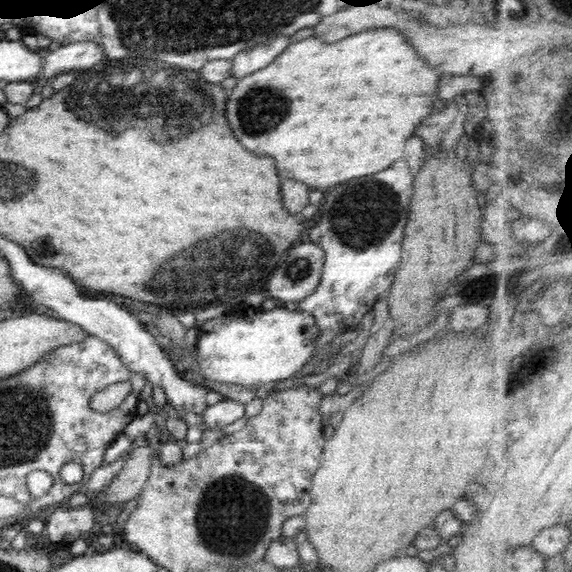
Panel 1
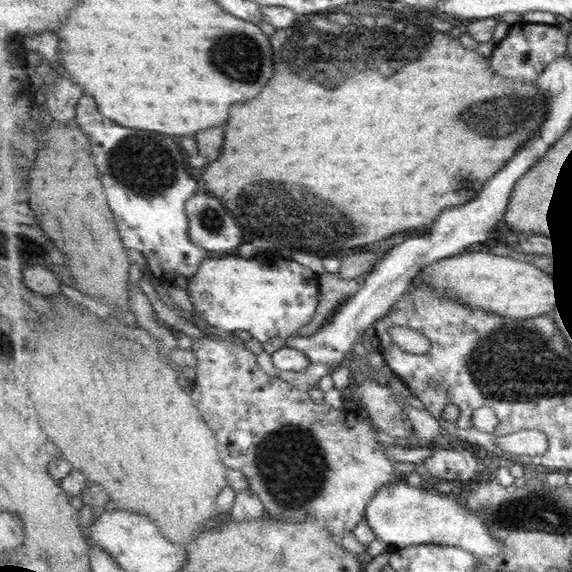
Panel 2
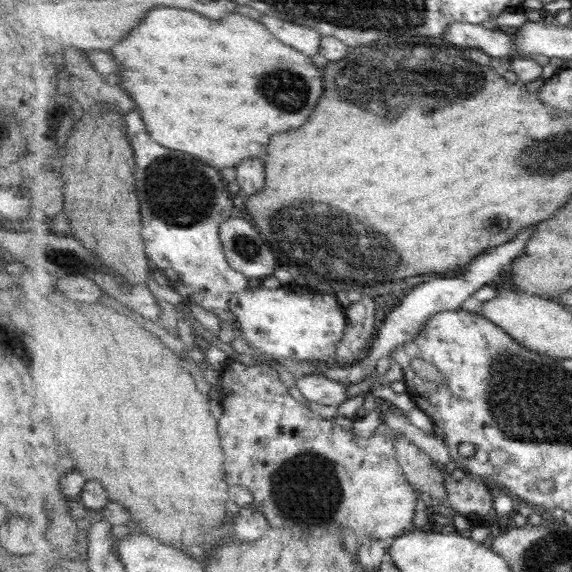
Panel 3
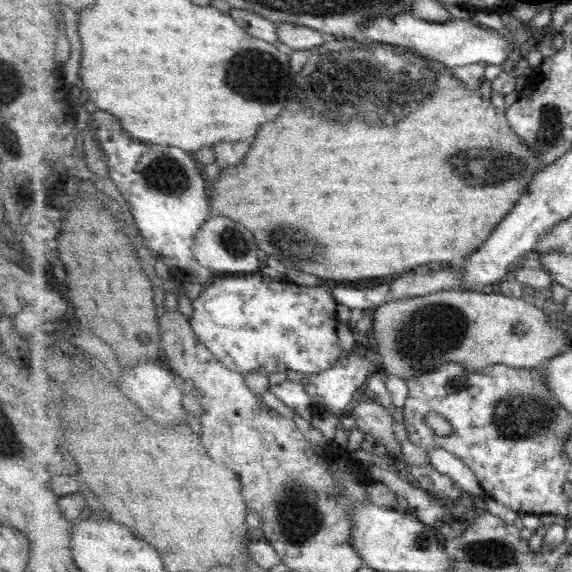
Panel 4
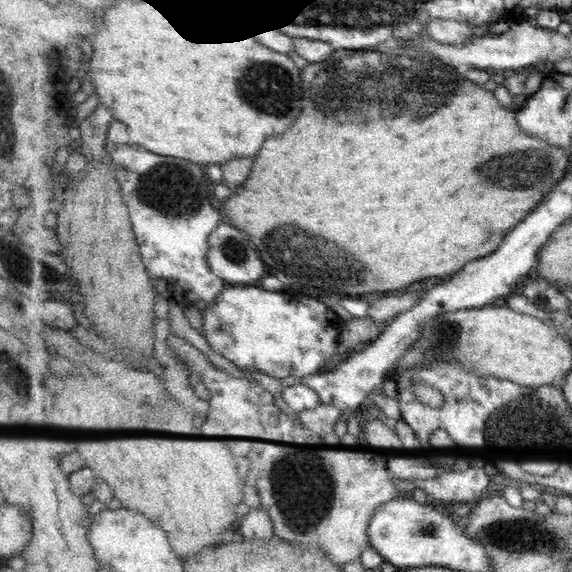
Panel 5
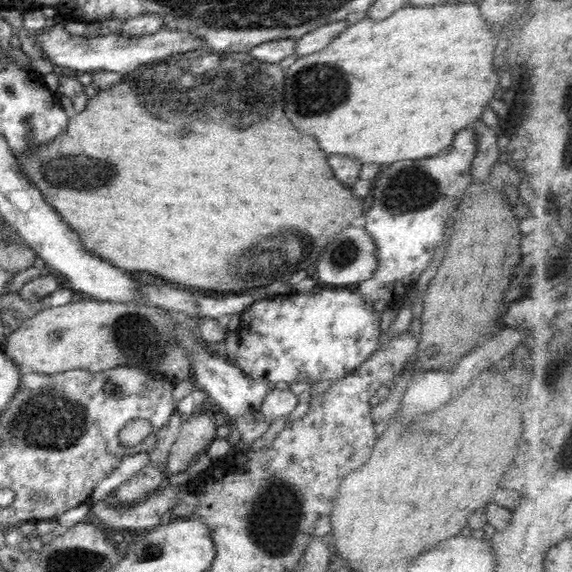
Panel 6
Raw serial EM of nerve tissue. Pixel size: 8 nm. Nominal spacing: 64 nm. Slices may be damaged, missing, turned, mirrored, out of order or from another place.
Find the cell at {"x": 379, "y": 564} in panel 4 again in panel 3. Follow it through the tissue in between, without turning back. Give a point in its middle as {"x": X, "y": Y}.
{"x": 429, "y": 557}

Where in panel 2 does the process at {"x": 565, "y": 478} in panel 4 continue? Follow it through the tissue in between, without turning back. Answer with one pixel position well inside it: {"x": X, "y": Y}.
{"x": 522, "y": 369}

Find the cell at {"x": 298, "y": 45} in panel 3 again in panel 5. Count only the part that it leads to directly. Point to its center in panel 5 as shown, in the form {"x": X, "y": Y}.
{"x": 274, "y": 39}

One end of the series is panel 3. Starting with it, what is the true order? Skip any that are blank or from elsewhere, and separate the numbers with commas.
3, 1, 2, 5, 6, 4

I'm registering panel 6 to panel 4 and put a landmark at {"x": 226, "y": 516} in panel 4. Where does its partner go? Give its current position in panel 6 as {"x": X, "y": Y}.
{"x": 348, "y": 528}

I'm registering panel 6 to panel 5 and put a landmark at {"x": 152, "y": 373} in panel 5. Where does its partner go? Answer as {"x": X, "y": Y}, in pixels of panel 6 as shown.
{"x": 423, "y": 375}

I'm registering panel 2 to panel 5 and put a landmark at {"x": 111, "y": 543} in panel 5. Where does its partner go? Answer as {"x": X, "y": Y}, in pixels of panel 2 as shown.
{"x": 103, "y": 541}

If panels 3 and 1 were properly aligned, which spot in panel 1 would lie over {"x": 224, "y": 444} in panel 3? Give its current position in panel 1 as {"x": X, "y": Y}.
{"x": 313, "y": 469}

